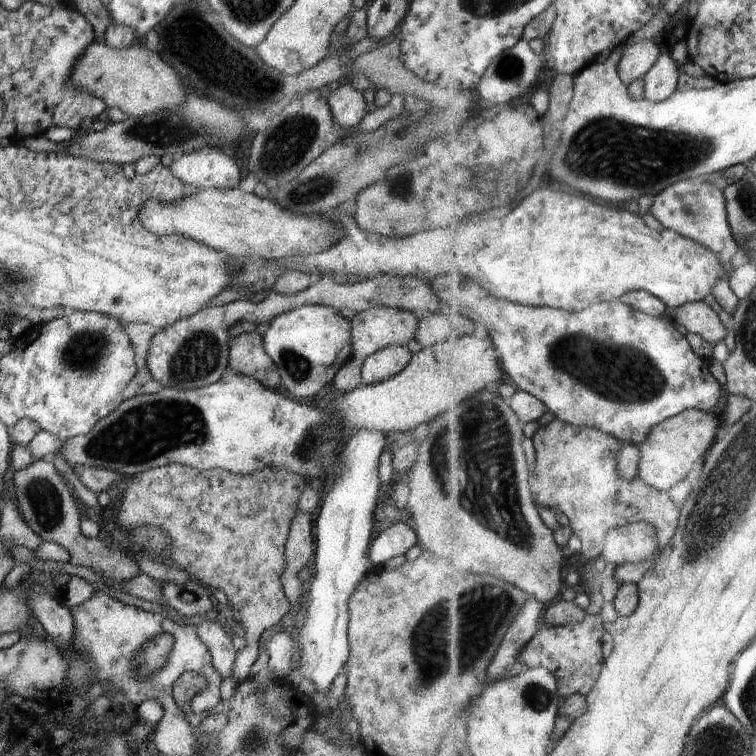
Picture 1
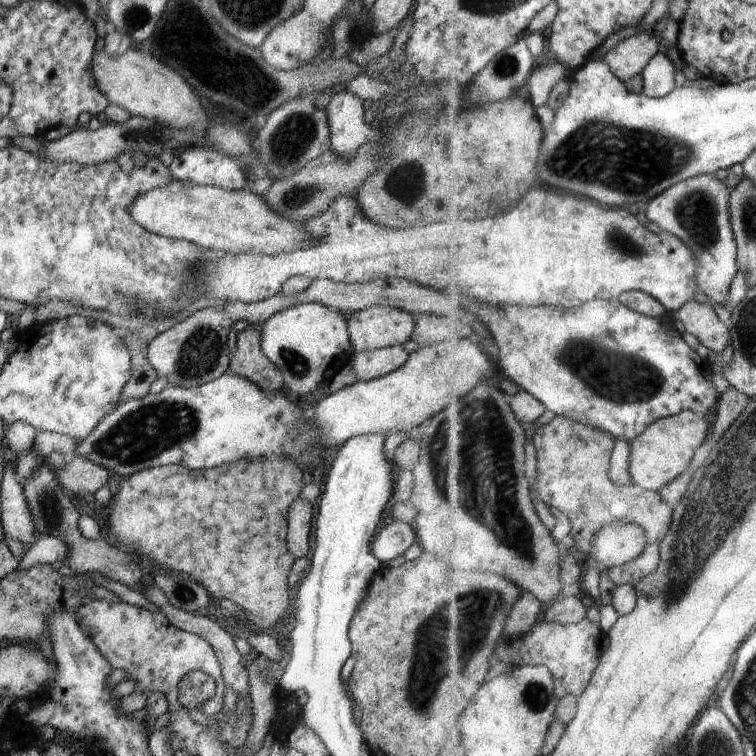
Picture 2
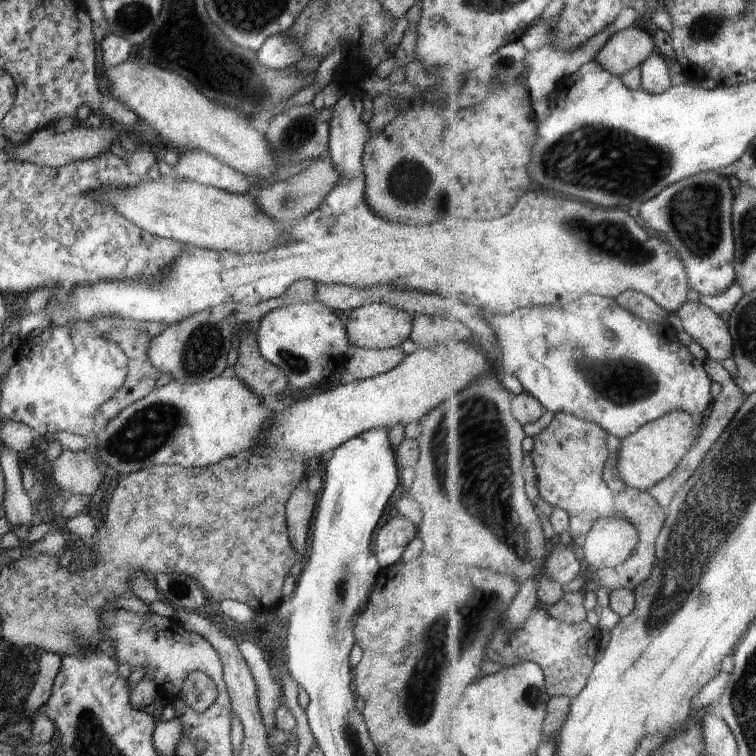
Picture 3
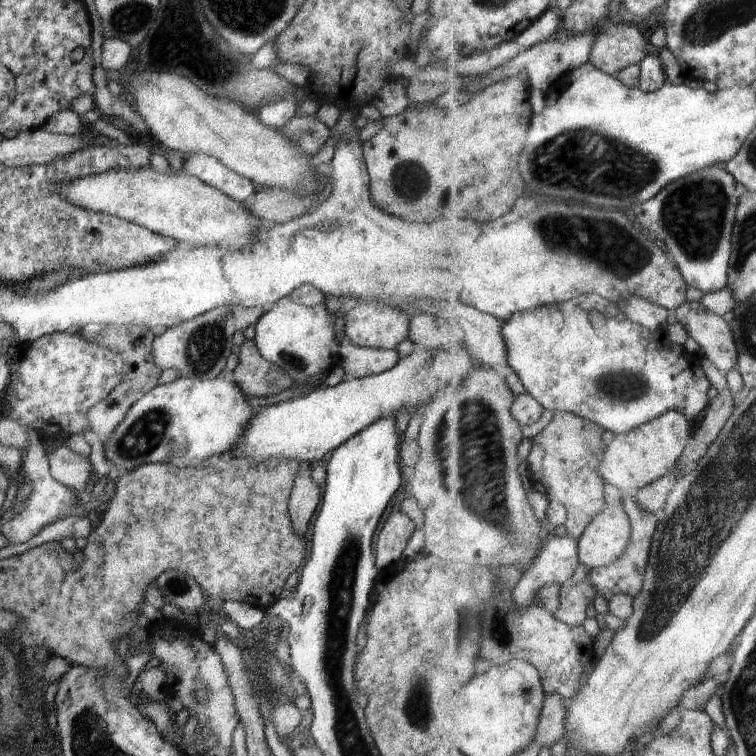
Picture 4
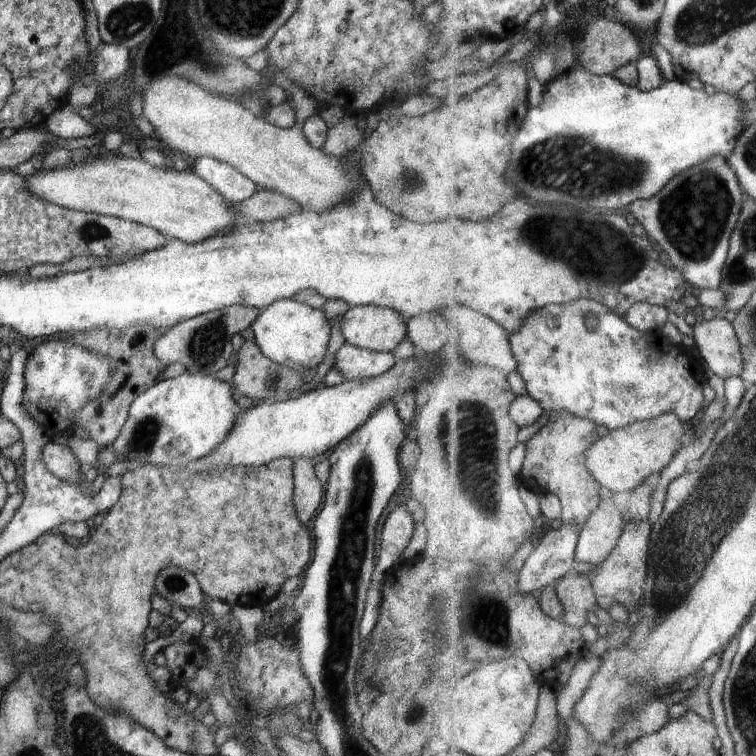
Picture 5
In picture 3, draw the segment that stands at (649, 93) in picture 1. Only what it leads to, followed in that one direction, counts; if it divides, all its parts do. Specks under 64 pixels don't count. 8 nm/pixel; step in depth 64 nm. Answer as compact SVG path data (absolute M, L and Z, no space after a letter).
M656 52L641 66L643 88L655 95L664 94L673 87L670 78L670 62L662 53Z

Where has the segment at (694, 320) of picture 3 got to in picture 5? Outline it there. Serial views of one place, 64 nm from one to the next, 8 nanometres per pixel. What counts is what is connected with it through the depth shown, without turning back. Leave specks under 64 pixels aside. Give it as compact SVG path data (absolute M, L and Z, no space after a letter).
M719 314L711 320L696 322L693 328L701 360L707 366L726 380L744 374L744 351L733 322Z

